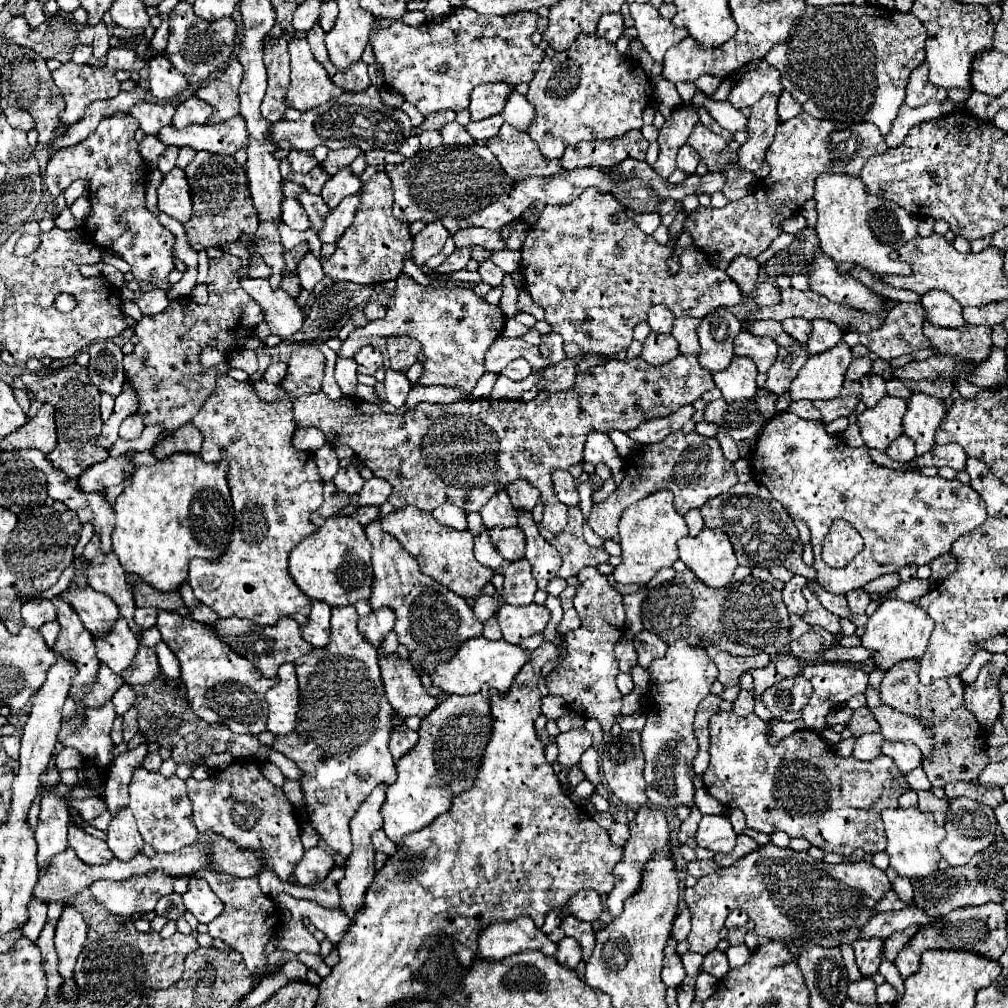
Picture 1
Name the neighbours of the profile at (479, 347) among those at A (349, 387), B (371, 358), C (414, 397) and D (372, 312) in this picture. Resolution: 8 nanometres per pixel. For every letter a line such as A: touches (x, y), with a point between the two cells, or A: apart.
A: touches (345, 356)
B: touches (359, 348)
C: touches (445, 386)
D: touches (381, 318)

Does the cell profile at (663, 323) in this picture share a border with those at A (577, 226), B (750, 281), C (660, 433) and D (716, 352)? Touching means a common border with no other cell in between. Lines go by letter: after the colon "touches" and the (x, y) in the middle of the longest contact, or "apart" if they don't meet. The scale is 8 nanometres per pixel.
A: touches (660, 304)
B: apart
C: apart
D: apart

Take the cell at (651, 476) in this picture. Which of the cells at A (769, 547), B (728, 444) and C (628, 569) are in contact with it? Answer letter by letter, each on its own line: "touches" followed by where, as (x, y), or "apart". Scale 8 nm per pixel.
A: touches (719, 494)
B: touches (722, 453)
C: touches (646, 496)

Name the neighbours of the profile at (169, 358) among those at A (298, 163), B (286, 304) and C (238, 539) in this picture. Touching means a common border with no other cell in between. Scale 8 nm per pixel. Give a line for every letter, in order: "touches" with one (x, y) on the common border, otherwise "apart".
A: apart
B: touches (251, 298)
C: touches (208, 395)

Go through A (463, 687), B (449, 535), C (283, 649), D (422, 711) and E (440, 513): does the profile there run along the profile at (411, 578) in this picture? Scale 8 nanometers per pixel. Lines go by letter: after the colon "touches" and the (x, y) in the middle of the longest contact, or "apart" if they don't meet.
A: touches (454, 654)
B: touches (417, 562)
C: apart
D: touches (412, 663)
E: apart

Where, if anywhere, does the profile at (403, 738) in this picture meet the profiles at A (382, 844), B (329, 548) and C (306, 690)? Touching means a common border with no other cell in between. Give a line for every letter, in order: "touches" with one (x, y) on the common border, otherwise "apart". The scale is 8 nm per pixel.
A: apart
B: apart
C: touches (388, 746)

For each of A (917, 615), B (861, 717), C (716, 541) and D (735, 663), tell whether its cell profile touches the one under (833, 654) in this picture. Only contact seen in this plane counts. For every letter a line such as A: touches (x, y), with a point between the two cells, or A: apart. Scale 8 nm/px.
A: touches (868, 650)
B: apart
C: apart
D: apart

